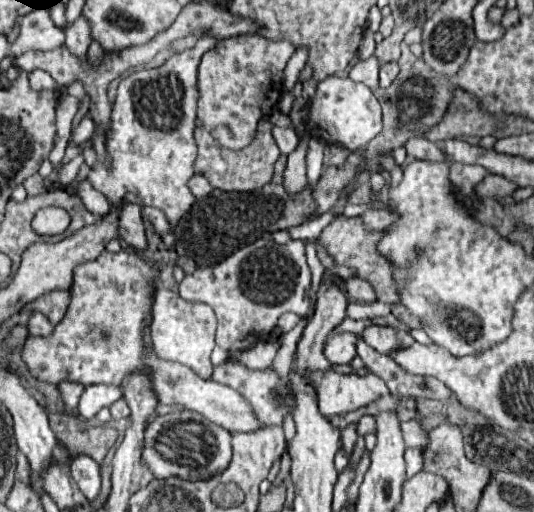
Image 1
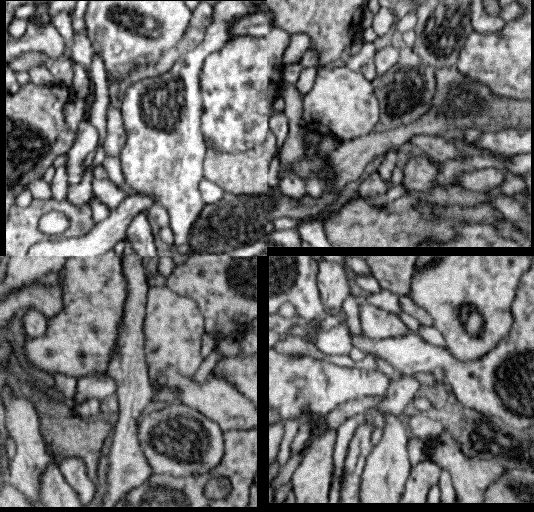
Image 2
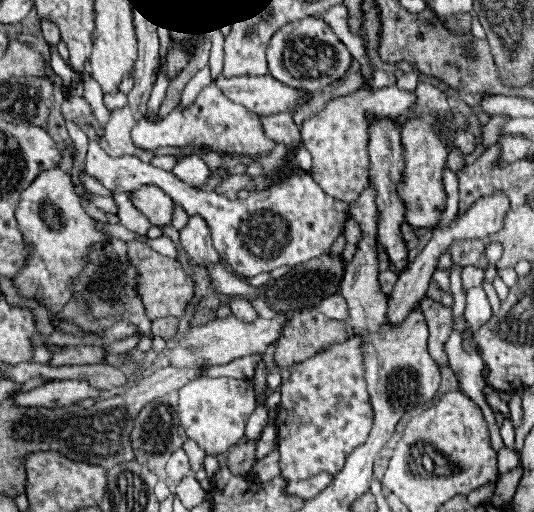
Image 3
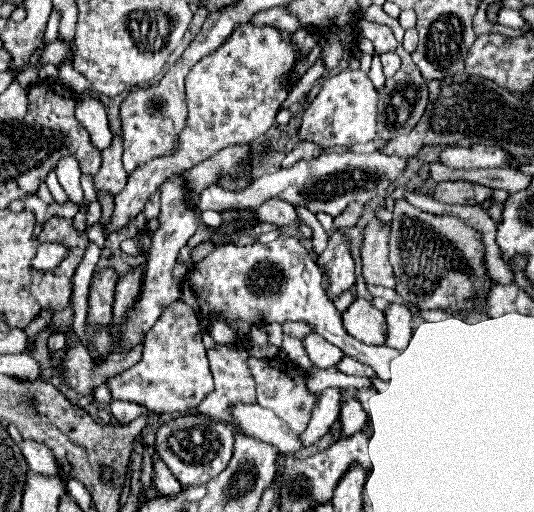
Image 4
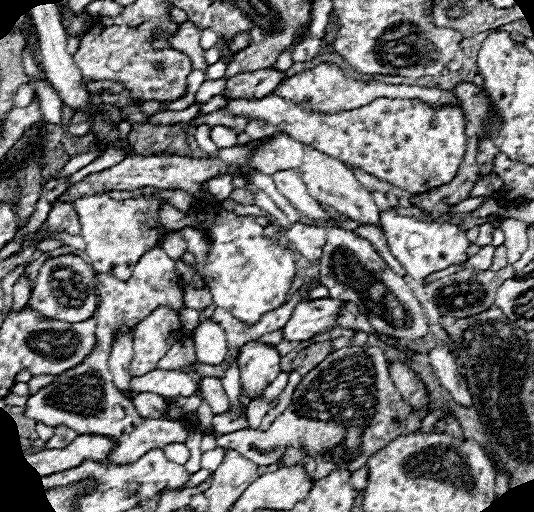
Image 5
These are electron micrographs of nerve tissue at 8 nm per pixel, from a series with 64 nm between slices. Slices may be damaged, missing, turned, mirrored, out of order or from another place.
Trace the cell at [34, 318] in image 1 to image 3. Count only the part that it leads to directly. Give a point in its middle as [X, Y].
[464, 141]

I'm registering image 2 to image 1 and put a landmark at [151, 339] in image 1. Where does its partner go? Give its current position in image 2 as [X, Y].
[141, 334]

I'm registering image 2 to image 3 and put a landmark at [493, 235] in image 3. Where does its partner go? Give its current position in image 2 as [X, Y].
[47, 239]

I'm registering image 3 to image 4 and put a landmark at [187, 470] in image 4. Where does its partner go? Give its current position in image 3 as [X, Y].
[309, 31]

